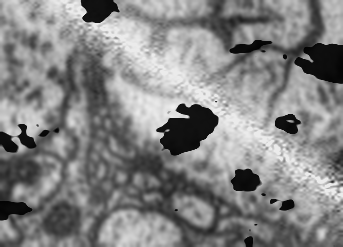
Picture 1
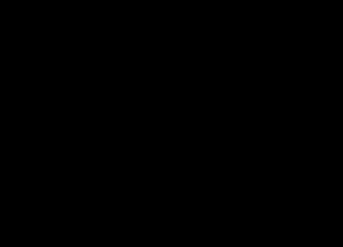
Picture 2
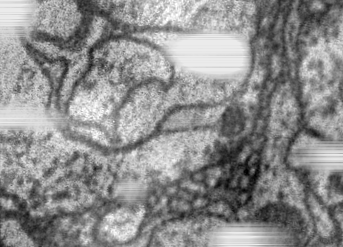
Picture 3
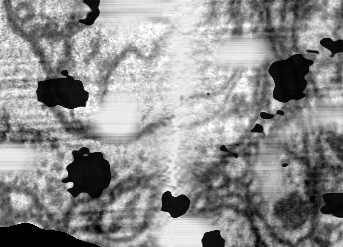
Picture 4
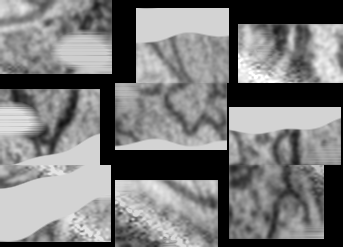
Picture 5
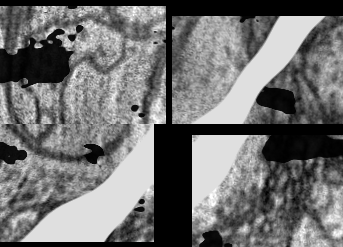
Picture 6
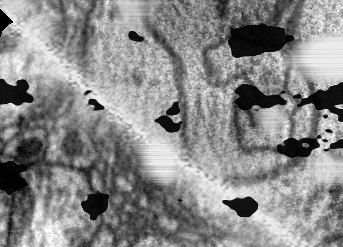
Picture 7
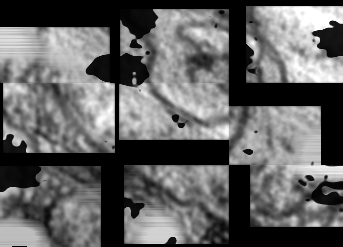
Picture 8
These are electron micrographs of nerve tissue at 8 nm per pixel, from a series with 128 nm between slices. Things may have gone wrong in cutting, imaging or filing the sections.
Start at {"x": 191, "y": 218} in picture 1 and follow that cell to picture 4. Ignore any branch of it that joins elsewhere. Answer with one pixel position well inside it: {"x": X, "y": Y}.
{"x": 124, "y": 215}

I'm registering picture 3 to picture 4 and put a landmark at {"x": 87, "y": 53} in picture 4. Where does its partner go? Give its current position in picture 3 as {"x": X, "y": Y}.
{"x": 91, "y": 69}

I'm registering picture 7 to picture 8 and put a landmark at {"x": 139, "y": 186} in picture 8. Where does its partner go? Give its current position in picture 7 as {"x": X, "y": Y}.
{"x": 196, "y": 233}

